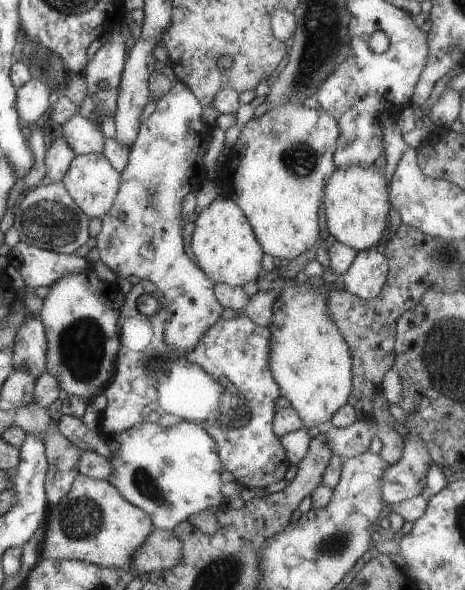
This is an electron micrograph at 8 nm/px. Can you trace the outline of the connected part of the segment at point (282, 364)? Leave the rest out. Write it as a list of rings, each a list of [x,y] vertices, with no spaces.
[[[278,269],[260,273],[255,280],[260,291],[278,289],[273,302],[272,314],[267,329],[270,331],[267,365],[274,382],[280,389],[281,396],[288,399],[290,406],[298,413],[304,428],[313,432],[328,424],[329,418],[346,404],[346,398],[352,388],[351,354],[342,338],[338,327],[329,319],[327,312],[327,292],[329,287],[312,287],[306,282],[294,283],[293,279],[285,279],[279,275]]]

